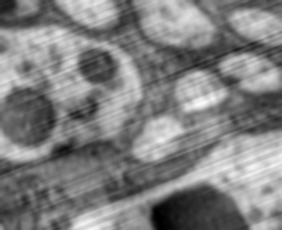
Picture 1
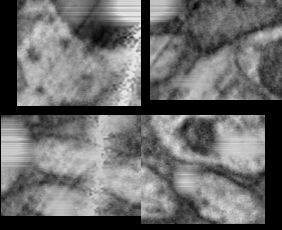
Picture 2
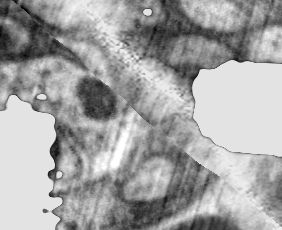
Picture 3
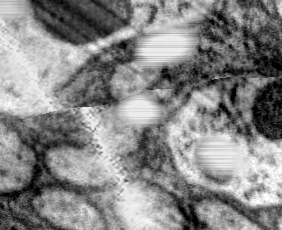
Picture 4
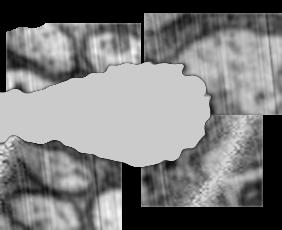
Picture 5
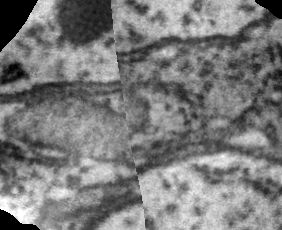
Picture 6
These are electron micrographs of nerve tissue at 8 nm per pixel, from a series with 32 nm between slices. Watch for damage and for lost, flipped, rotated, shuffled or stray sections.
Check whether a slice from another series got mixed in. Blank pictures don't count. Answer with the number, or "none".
6

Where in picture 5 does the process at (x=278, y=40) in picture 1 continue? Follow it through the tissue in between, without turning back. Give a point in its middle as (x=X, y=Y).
(x=59, y=171)

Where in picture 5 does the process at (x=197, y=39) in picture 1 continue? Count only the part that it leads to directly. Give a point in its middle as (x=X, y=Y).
(x=120, y=58)

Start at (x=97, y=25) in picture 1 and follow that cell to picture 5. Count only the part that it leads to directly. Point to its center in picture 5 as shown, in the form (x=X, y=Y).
(x=35, y=39)

